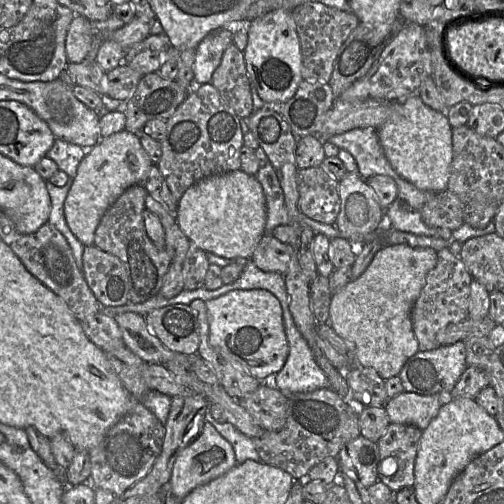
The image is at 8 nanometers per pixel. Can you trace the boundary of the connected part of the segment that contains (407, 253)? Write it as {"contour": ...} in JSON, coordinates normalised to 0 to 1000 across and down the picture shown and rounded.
{"contour":[[[802,484],[760,490],[712,552],[694,558],[659,585],[653,633],[645,643],[655,643],[667,663],[685,677],[708,722],[740,730],[758,752],[768,754],[790,746],[806,716],[831,696],[815,621],[843,567],[849,542],[865,524],[867,498],[855,492],[817,492]]]}

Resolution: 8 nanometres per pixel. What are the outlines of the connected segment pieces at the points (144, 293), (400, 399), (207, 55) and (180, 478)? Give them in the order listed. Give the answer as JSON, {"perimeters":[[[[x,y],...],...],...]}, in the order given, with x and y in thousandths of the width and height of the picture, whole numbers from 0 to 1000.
{"perimeters":[[[[282,365],[254,373],[204,427],[187,470],[187,488],[232,508],[244,520],[254,542],[258,601],[282,601],[315,581],[339,526],[333,500],[313,494],[292,466],[284,433],[292,387]]],[[[800,776],[770,792],[764,812],[774,839],[819,843],[841,853],[867,825],[875,806],[895,792],[895,778],[833,784]]],[[[442,54],[417,63],[389,95],[383,143],[387,169],[419,163],[423,143],[438,125],[446,97],[460,85],[462,56]]],[[[407,835],[391,869],[379,875],[347,913],[337,974],[359,994],[389,966],[446,940],[468,923],[466,895],[458,879],[423,843]]]]}

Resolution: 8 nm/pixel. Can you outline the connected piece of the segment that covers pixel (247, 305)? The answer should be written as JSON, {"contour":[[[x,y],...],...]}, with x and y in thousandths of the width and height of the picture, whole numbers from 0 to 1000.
{"contour":[[[468,573],[407,597],[415,635],[415,679],[421,688],[474,718],[502,748],[522,754],[552,740],[571,702],[560,609],[554,595],[522,573]]]}

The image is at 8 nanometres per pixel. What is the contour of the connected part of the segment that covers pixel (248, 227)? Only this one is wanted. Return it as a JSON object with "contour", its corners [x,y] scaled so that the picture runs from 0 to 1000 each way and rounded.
{"contour":[[[480,337],[407,351],[377,369],[353,401],[351,442],[393,492],[456,514],[496,514],[526,464],[528,393],[506,349]]]}

